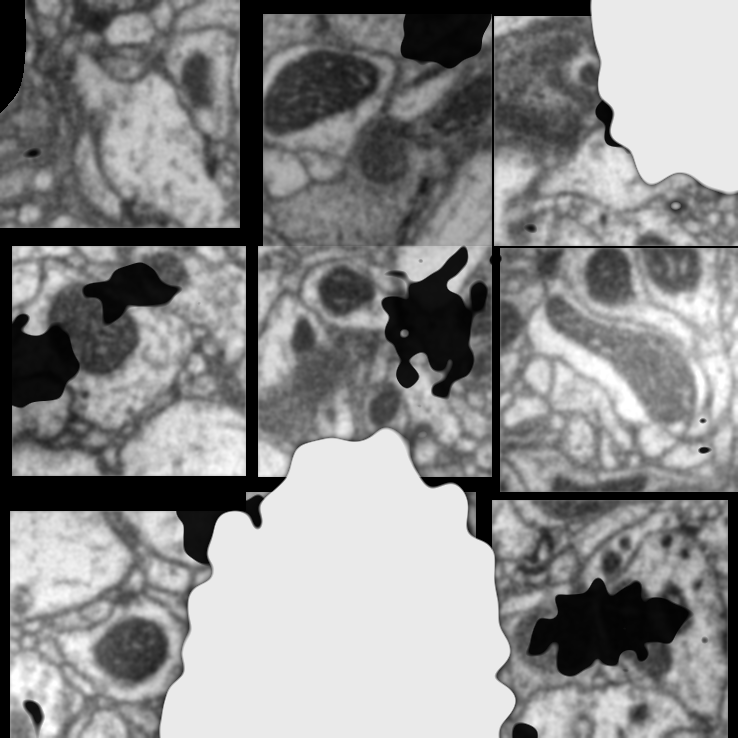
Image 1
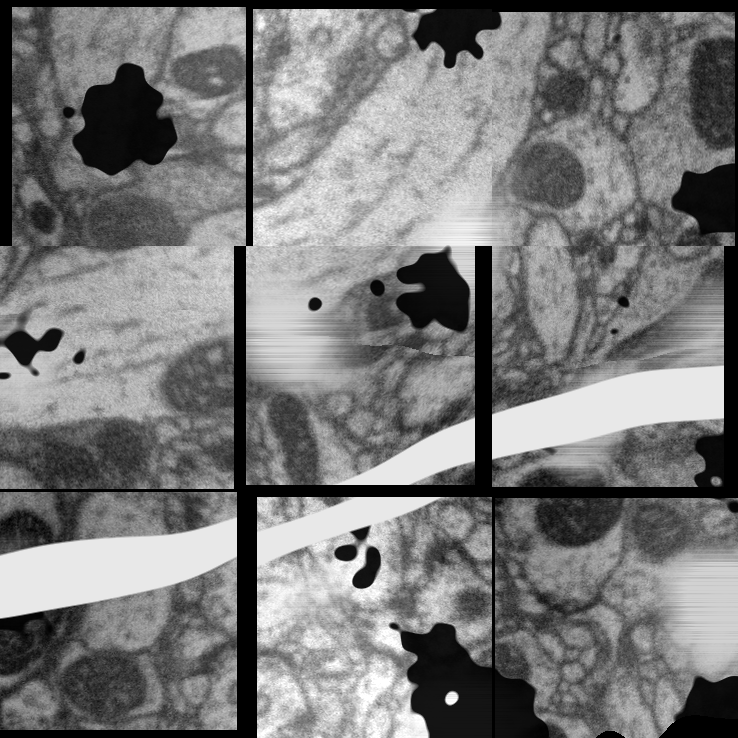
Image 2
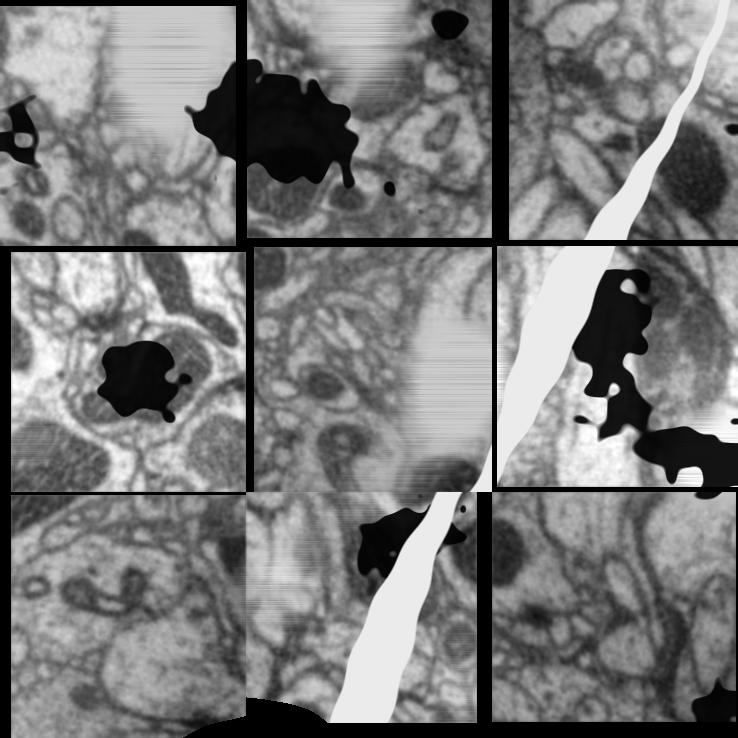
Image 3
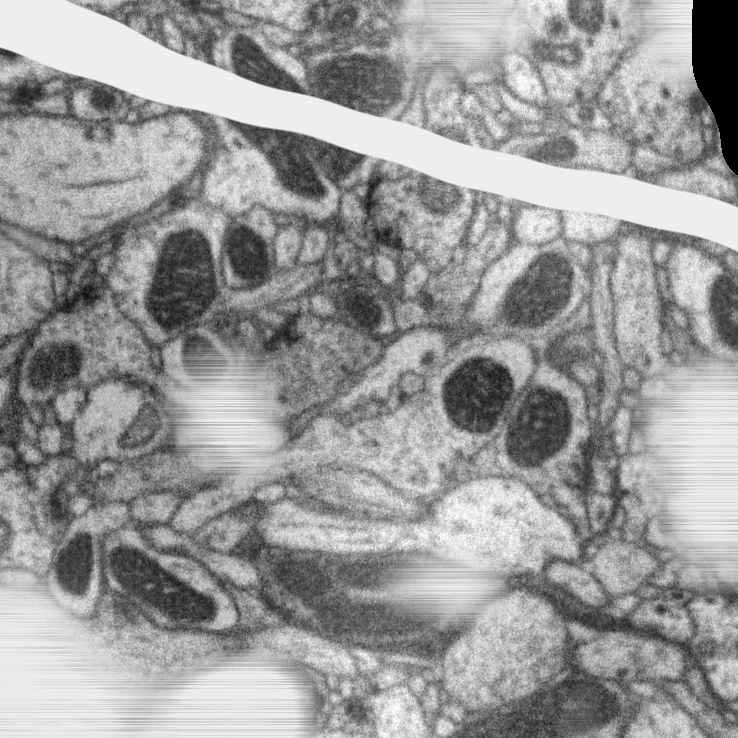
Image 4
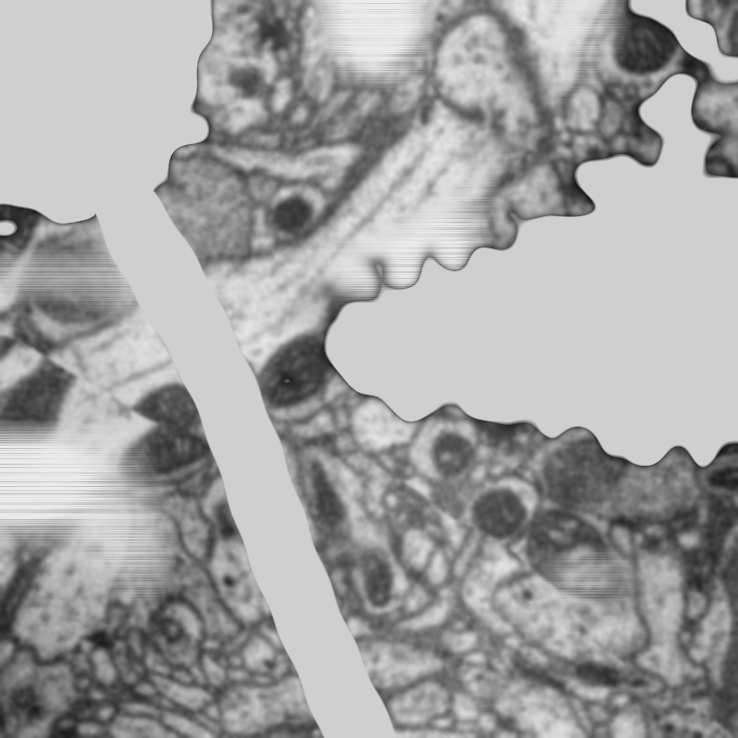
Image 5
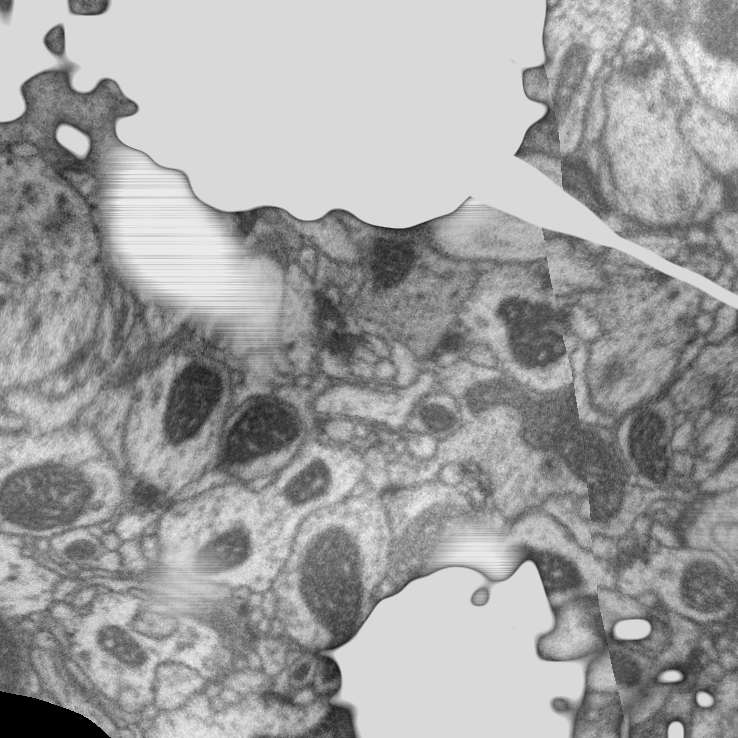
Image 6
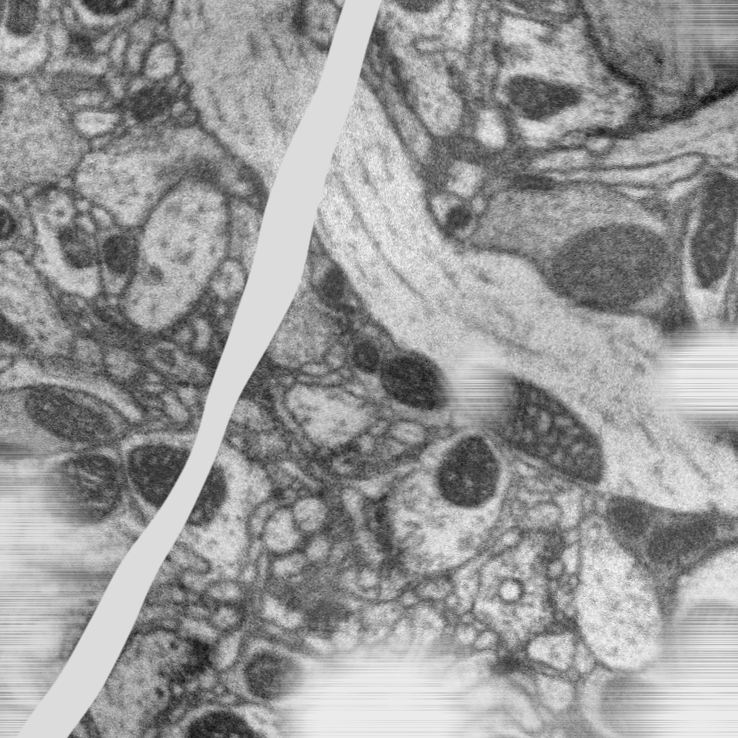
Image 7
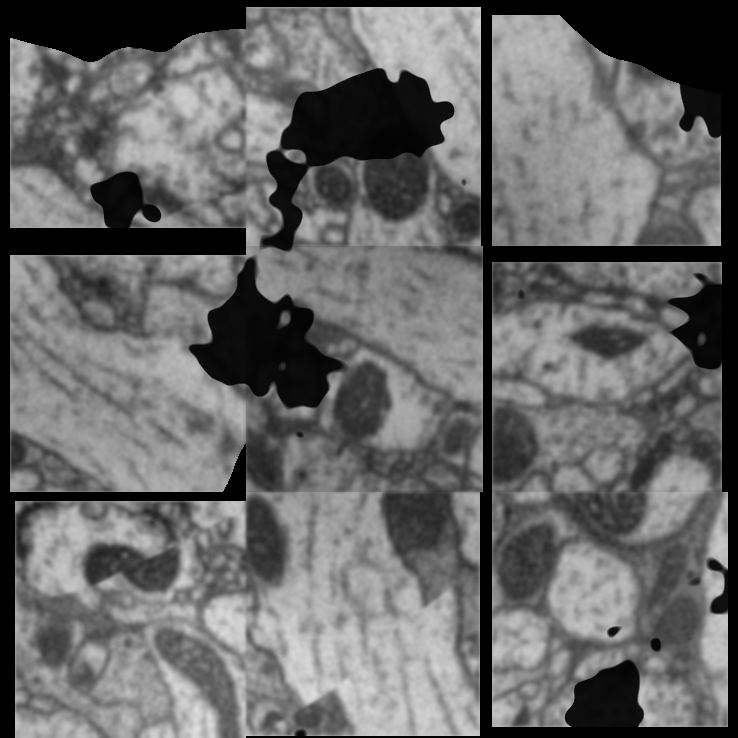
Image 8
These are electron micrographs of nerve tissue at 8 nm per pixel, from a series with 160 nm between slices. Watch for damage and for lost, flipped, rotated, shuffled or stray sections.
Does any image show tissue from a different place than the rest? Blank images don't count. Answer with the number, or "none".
none

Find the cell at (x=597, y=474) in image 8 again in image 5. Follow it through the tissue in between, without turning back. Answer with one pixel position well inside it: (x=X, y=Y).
(x=415, y=549)

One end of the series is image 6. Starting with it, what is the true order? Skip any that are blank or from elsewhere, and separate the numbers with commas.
6, 3, 4, 1, 5, 7, 2, 8

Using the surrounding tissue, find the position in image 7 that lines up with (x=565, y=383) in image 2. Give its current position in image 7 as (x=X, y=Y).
(x=164, y=390)

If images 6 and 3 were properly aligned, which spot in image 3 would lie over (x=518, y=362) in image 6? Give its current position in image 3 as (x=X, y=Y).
(x=426, y=476)

